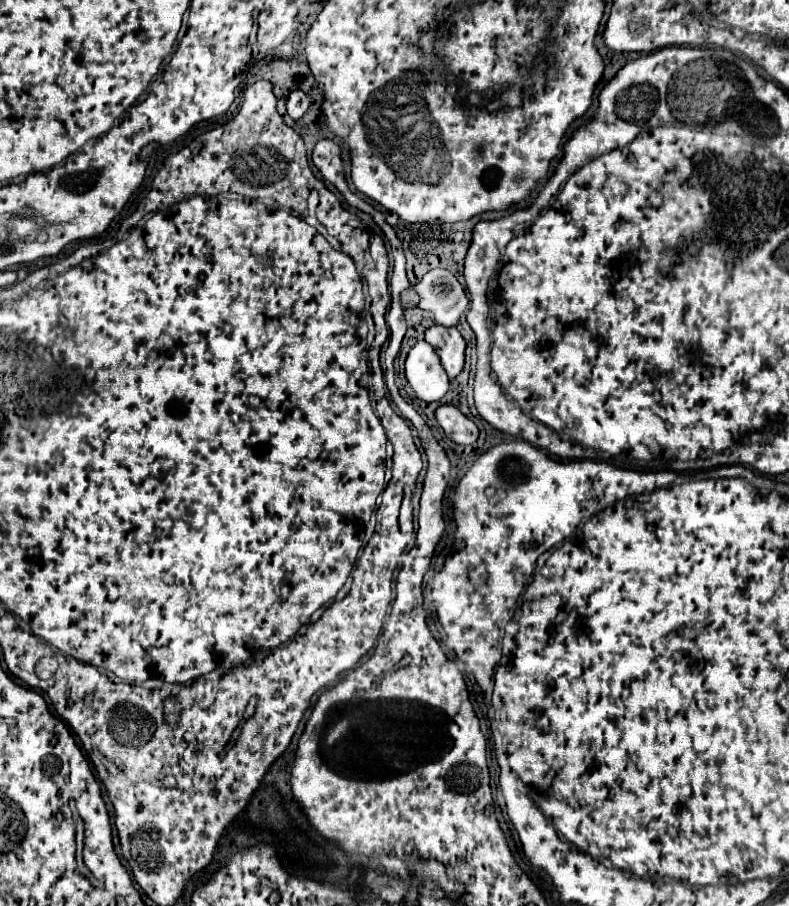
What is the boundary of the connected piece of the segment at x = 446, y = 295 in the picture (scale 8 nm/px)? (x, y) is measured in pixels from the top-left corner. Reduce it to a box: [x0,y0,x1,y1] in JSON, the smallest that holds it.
[414,268,468,326]

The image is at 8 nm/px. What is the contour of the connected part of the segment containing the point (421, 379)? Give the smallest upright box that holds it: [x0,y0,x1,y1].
[406,340,450,402]

